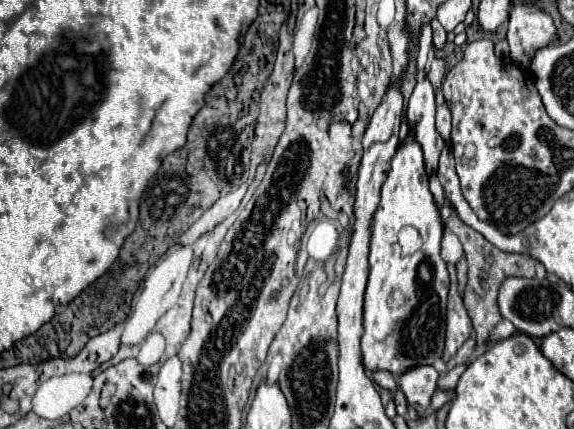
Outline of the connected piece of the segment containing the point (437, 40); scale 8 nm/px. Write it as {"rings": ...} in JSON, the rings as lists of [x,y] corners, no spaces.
{"rings":[[[437,19],[431,21],[431,29],[433,29],[433,47],[443,49],[447,43],[447,31],[441,27],[441,23]]]}

